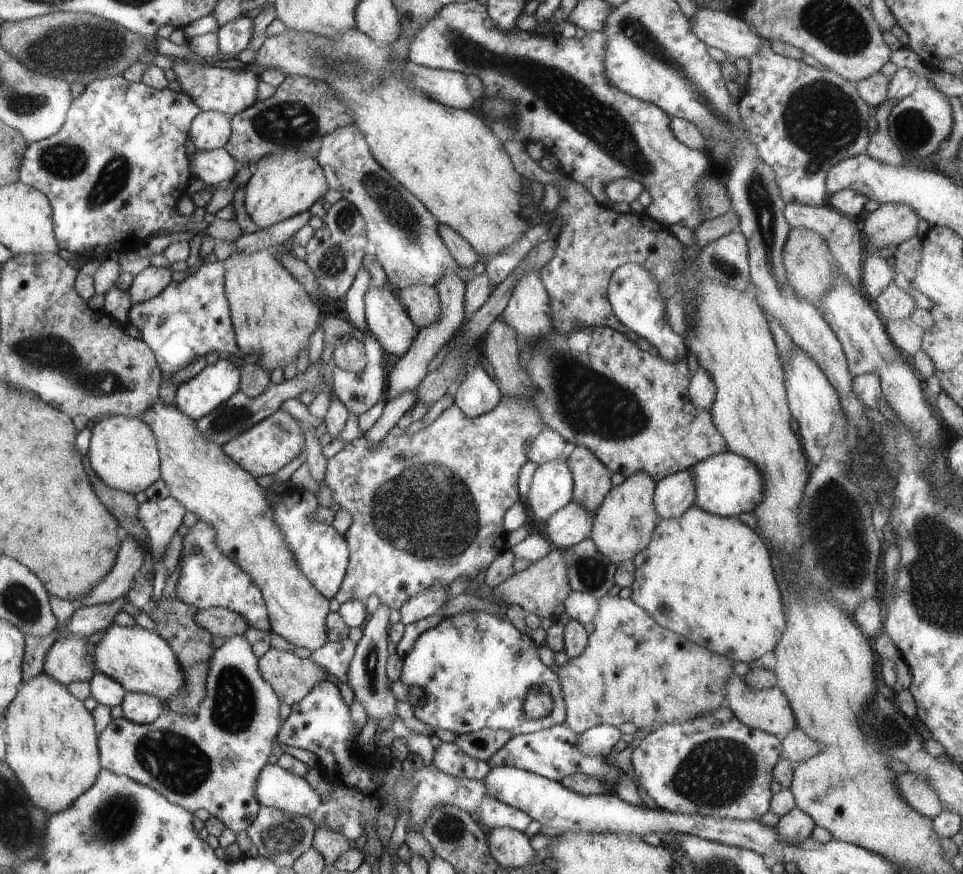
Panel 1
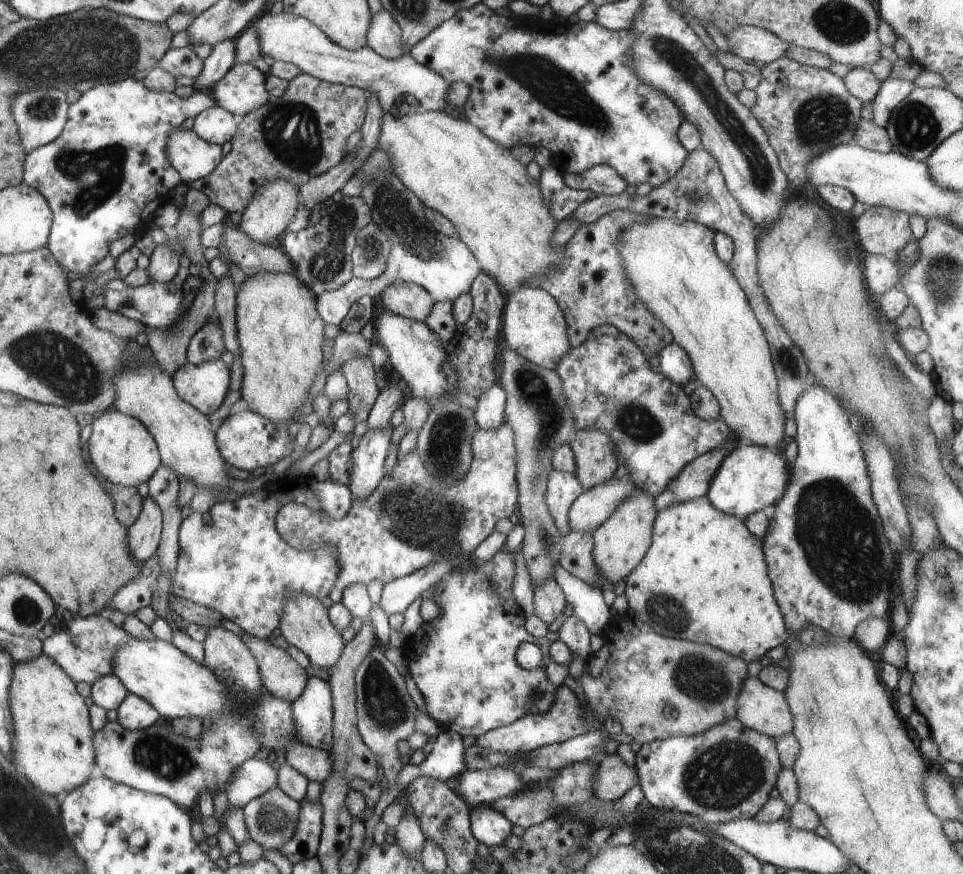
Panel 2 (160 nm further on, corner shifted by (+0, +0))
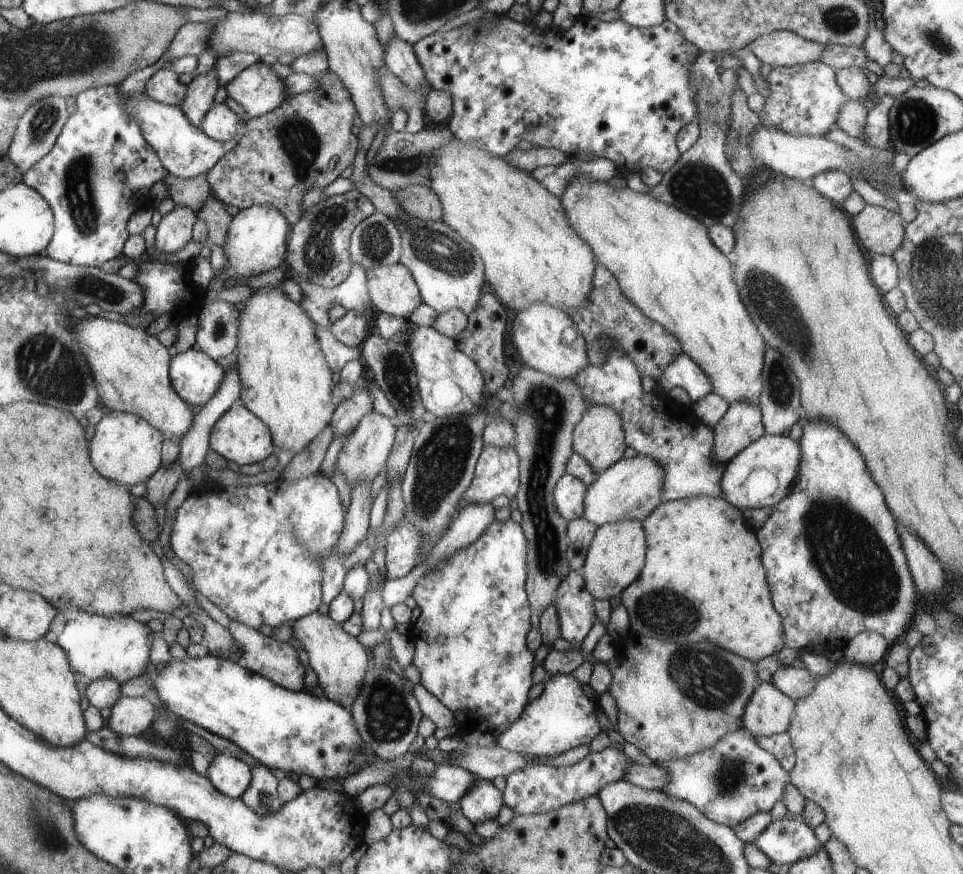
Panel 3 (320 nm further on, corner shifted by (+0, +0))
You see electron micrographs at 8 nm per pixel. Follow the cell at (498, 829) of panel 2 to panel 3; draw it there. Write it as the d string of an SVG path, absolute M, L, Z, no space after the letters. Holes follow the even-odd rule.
M478 779L456 804L474 825L489 818L496 819L504 801L501 792L494 787L492 781Z

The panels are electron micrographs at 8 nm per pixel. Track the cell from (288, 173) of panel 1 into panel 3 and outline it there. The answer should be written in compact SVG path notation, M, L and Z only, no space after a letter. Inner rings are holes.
M254 205L240 210L238 215L232 217L223 246L227 258L225 271L216 273L208 288L221 291L227 288L226 280L230 278L248 278L248 276L260 275L274 268L284 268L290 227L291 224L288 224L286 218L274 207Z

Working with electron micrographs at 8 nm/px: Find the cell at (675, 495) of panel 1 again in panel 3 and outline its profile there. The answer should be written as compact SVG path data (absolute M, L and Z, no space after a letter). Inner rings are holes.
M751 400L729 403L726 414L712 428L713 453L717 463L727 464L743 448L764 435L761 408Z

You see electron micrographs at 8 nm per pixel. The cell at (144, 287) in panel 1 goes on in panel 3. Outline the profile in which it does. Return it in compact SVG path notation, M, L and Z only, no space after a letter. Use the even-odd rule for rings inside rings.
M176 205L162 217L156 227L156 250L174 254L192 239L192 226L197 221L196 213L187 206Z

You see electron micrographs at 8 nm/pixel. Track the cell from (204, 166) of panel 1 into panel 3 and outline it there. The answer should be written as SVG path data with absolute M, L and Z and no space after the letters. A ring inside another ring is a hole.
M164 54L156 64L129 74L114 86L117 86L119 99L125 107L125 111L138 121L145 139L154 152L157 152L168 174L183 179L194 178L199 174L207 173L229 150L237 145L237 142L235 139L226 142L211 139L202 130L190 124L189 118L180 107L158 102L147 95L145 84L155 72L163 68L165 62Z

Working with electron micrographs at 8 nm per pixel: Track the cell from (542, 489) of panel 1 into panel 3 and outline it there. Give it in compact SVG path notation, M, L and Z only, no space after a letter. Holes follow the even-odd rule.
M566 473L559 478L553 495L557 511L571 521L583 516L587 486L578 478Z

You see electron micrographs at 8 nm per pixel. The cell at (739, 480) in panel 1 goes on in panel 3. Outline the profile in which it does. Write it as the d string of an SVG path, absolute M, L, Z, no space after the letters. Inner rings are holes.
M765 433L758 440L743 448L726 464L721 478L724 499L740 510L743 508L773 507L794 486L801 458L801 446L790 435Z

